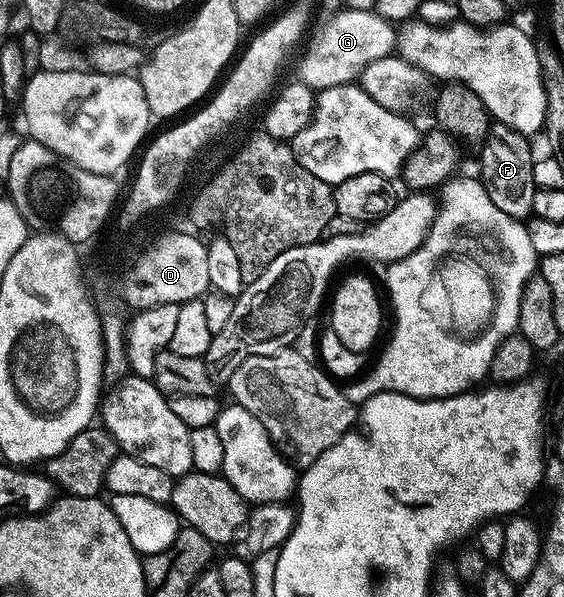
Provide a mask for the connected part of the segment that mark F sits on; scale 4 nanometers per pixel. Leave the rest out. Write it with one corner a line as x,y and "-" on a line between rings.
495,123
485,142
481,145
480,172
478,179
492,199
494,206
515,220
525,221
532,216
535,184
533,182
533,159
529,139
510,130
505,124

